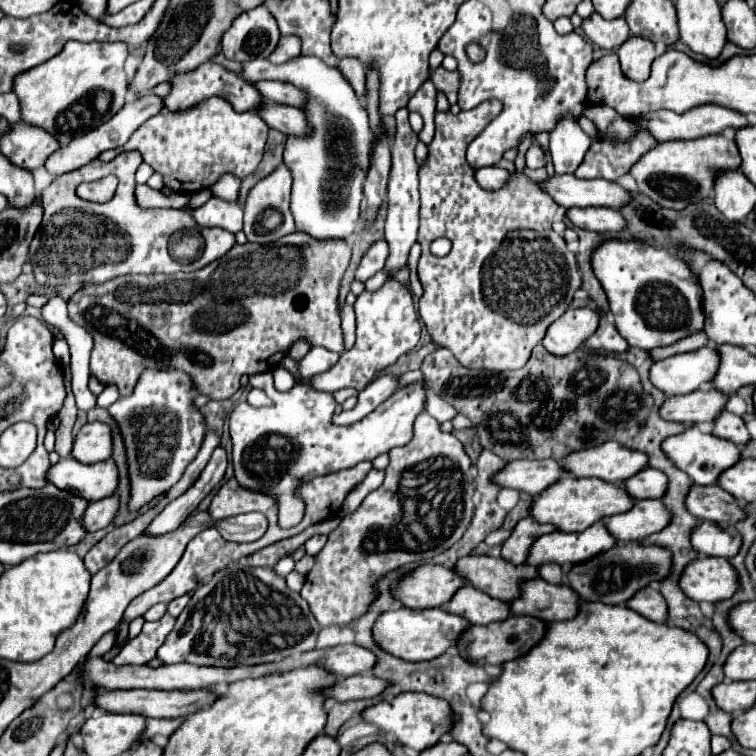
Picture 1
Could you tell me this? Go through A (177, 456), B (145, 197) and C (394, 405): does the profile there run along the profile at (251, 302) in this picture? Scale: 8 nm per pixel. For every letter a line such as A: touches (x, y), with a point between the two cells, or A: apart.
A: touches (161, 369)
B: apart
C: touches (261, 372)

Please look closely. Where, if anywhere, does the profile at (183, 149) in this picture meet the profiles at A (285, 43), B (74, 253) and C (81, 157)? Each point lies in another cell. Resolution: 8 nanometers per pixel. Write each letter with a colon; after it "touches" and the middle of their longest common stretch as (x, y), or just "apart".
A: apart
B: touches (120, 153)
C: touches (131, 134)

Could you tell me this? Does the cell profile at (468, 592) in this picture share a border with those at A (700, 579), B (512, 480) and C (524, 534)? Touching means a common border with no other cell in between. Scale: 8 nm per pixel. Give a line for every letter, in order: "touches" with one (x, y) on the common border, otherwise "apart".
A: apart
B: apart
C: apart

